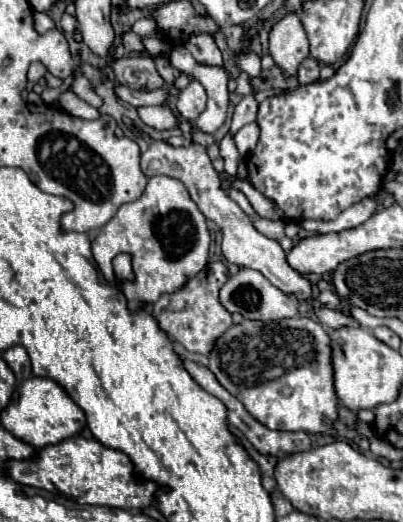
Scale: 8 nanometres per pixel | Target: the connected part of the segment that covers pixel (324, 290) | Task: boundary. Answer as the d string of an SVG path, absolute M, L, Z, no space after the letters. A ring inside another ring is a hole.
M325 279L317 281L317 289L319 289L319 299L321 299L321 301L323 301L327 307L341 309L341 305L339 305L339 297L333 293L331 285L329 285Z

